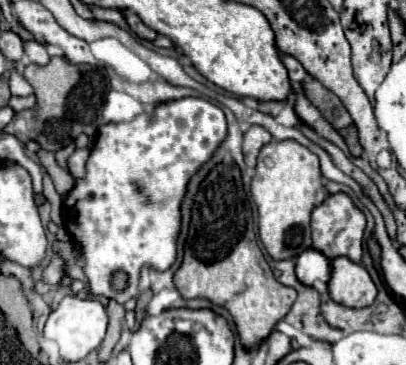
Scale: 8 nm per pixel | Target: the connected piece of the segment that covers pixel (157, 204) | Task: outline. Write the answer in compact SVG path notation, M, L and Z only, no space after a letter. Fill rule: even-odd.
M186 97L186 99L176 99L176 101L170 101L170 103L164 103L164 105L158 105L154 109L154 113L140 113L138 117L134 117L130 123L104 123L100 129L98 129L98 135L96 135L96 141L94 141L94 147L90 151L90 157L86 161L86 175L82 179L76 179L72 191L68 193L68 201L74 201L74 219L72 219L72 241L74 245L80 249L80 253L86 257L86 263L82 267L84 271L84 277L86 277L86 289L88 293L92 295L104 295L108 299L114 299L116 303L126 303L128 299L136 297L136 289L138 289L138 277L140 277L140 269L148 267L148 269L156 269L156 271L166 271L174 265L176 261L176 255L178 255L178 249L176 249L176 241L178 241L178 235L180 233L181 224L181 205L184 195L186 195L186 189L188 189L188 183L192 179L192 175L206 163L214 157L216 149L220 147L220 143L226 139L228 135L228 123L226 123L226 115L224 111L210 103L208 99L202 99L202 97ZM116 269L124 269L128 275L130 275L130 285L126 291L114 291L112 285L110 285L110 275L112 271Z

